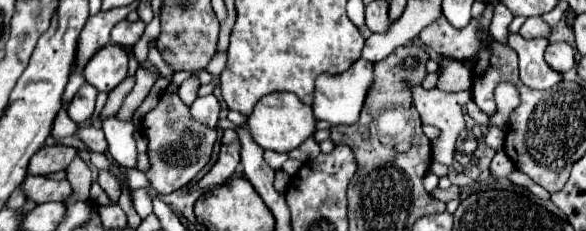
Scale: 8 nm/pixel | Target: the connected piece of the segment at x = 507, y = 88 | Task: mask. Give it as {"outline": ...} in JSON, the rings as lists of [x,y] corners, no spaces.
{"outline":[[[507,81],[499,83],[495,87],[495,103],[497,103],[497,111],[495,111],[495,115],[489,117],[489,125],[503,129],[507,125],[511,111],[521,103],[517,87],[513,83],[507,83]]]}

